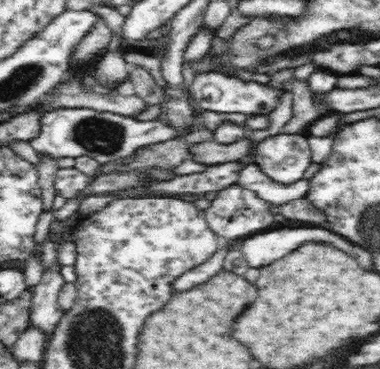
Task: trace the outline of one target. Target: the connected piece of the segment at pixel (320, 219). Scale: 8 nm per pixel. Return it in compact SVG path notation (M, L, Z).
M297 198L284 204L271 204L270 210L273 215L283 215L291 221L301 221L313 227L325 227L327 217L325 211L313 206L313 202L307 198Z

